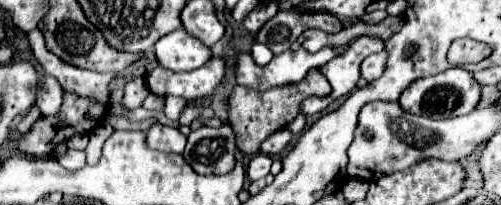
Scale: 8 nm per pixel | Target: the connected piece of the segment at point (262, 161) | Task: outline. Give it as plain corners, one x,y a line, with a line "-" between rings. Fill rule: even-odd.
258,152
252,162
248,164
248,176
250,180
260,180
260,178
266,178
270,174
270,166
272,166
272,158

